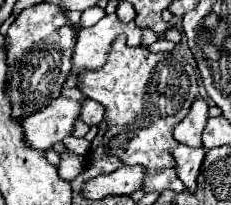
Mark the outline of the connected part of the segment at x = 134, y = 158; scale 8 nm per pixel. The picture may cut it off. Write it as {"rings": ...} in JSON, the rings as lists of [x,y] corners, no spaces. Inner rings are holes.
{"rings":[[[119,35],[113,43],[111,49],[107,53],[107,61],[103,67],[99,69],[85,69],[83,73],[79,73],[77,77],[77,87],[83,91],[85,97],[95,99],[97,103],[101,103],[105,107],[105,123],[107,123],[107,131],[103,135],[105,141],[105,149],[119,157],[123,165],[143,165],[145,169],[165,169],[165,167],[173,167],[173,147],[177,145],[177,141],[173,139],[173,127],[187,115],[193,99],[199,93],[199,85],[197,85],[197,73],[195,69],[175,51],[171,53],[151,53],[145,47],[129,47],[125,43],[125,35]],[[131,125],[145,125],[141,129],[133,129],[133,135],[129,139],[129,129]]]}

